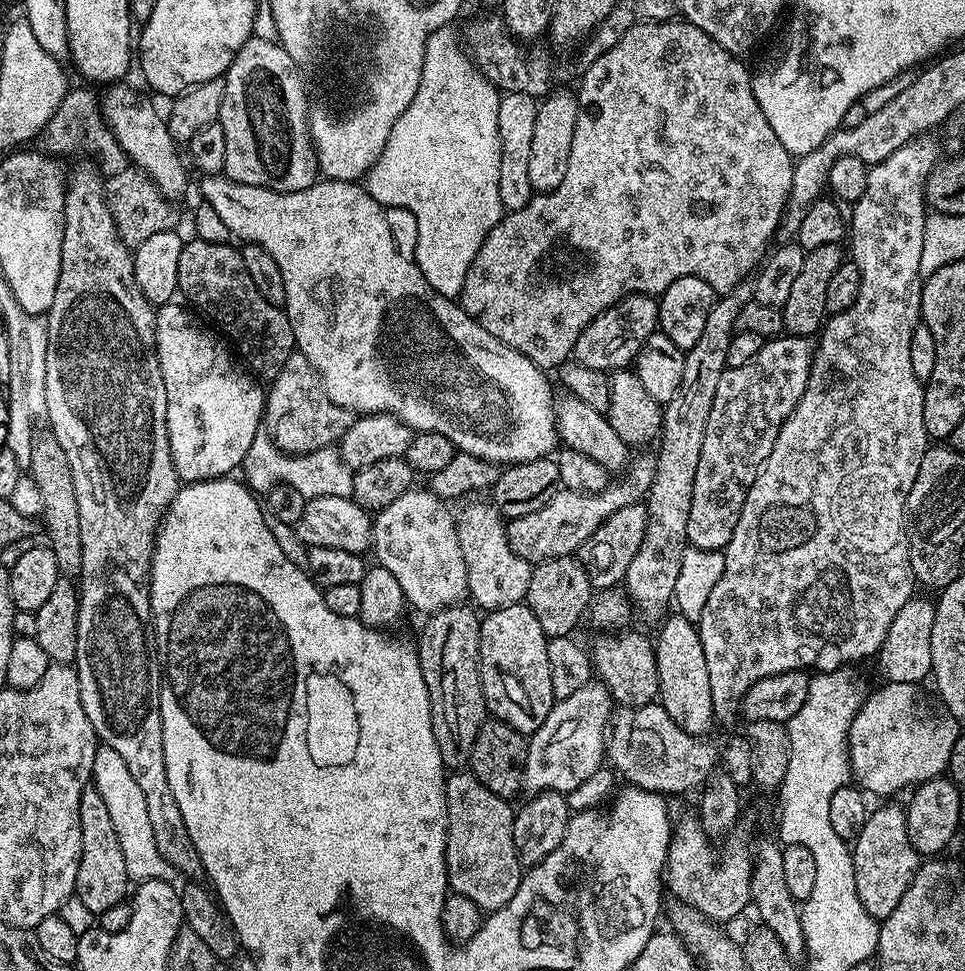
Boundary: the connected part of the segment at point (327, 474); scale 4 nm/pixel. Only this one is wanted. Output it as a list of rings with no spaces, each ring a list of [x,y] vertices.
[[[264,428],[254,436],[240,468],[246,476],[245,483],[257,494],[267,494],[274,486],[280,484],[293,486],[308,501],[314,497],[350,498],[353,492],[353,469],[341,458],[339,449],[323,448],[307,452],[305,455],[292,456],[281,451]]]

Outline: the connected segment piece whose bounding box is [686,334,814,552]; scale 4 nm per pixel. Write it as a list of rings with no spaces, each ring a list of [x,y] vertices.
[[[781,334],[765,342],[762,350],[758,350],[758,354],[754,354],[746,366],[724,369],[722,379],[718,382],[718,391],[714,393],[710,422],[706,422],[706,438],[702,438],[698,474],[694,474],[694,502],[690,506],[690,522],[686,522],[686,534],[691,547],[715,552],[728,547],[734,526],[738,526],[738,514],[742,514],[746,494],[750,486],[754,486],[754,478],[758,478],[766,458],[770,458],[770,450],[774,450],[780,427],[794,406],[798,406],[806,390],[813,351],[813,345],[805,337]]]

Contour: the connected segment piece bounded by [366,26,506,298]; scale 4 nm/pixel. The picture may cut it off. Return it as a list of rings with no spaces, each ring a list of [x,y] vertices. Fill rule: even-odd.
[[[452,26],[439,28],[434,30],[434,34],[428,36],[418,94],[414,94],[414,102],[410,102],[410,106],[406,106],[402,118],[398,118],[398,122],[394,122],[394,130],[390,130],[390,138],[386,142],[386,150],[382,150],[378,162],[374,162],[374,166],[367,174],[366,187],[369,194],[377,202],[384,205],[385,209],[405,208],[416,219],[416,253],[414,253],[416,265],[422,270],[426,282],[430,282],[430,286],[434,286],[434,290],[438,290],[438,294],[456,298],[459,297],[461,290],[464,288],[466,274],[470,270],[478,250],[482,250],[482,242],[486,242],[490,230],[494,230],[494,226],[498,226],[498,222],[504,219],[506,209],[502,202],[502,194],[498,194],[498,166],[500,165],[498,106],[500,105],[501,93],[482,75],[479,68],[472,63],[472,57],[462,47],[461,37],[458,35],[458,32],[456,36],[454,29],[455,27]]]

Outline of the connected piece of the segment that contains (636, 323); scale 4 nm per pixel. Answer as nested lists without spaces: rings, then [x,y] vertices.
[[[648,294],[623,296],[617,304],[610,306],[582,334],[578,334],[578,342],[574,353],[575,363],[590,366],[590,370],[602,370],[611,373],[613,370],[624,370],[635,361],[642,350],[646,338],[657,331],[660,309],[657,301]]]

